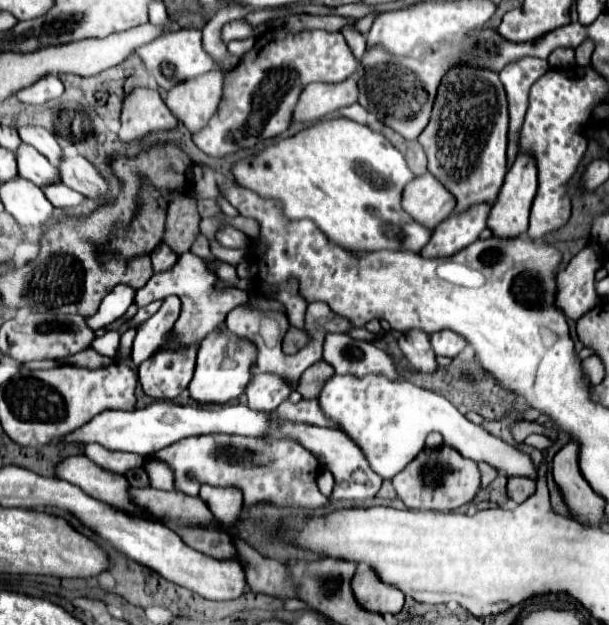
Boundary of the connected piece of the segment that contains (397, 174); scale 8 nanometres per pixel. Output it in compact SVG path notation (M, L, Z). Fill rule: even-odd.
M338 117L318 121L284 141L269 140L264 144L264 151L234 165L234 175L242 187L258 193L262 199L280 201L286 219L312 219L328 239L350 253L372 253L382 249L404 249L418 253L428 243L432 235L430 229L416 223L402 207L402 191L406 183L414 179L414 175L404 163L404 155L384 135L362 123Z

